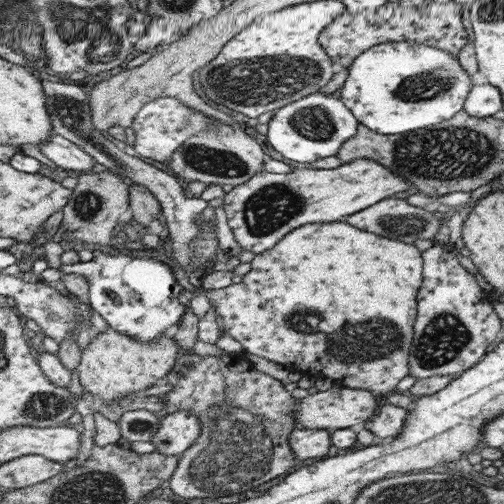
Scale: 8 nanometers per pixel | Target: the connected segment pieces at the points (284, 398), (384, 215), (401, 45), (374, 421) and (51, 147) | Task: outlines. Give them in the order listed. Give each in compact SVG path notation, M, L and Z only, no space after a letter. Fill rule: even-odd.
M182 351L168 375L168 382L172 384L172 390L160 395L167 414L191 410L199 418L201 426L198 440L178 456L178 464L168 480L168 486L180 498L208 498L226 496L224 492L246 492L300 464L288 445L290 433L295 428L291 410L295 410L299 400L292 397L280 380L256 370L241 354L224 352L220 356L201 357L194 352ZM188 363L192 364L191 370L187 368Z
M388 197L365 208L362 212L356 212L354 216L348 216L346 222L350 226L356 226L360 230L366 230L366 232L372 232L372 234L390 238L390 240L402 240L402 242L414 244L414 241L418 240L418 238L432 240L438 234L440 218L441 214L435 209L433 211L430 210L430 207L416 207L410 205L406 199Z
M383 42L370 47L354 59L349 66L348 77L340 92L340 101L358 119L359 124L382 135L402 134L426 126L434 126L452 118L464 108L468 92L472 88L472 76L461 67L456 56L445 50L418 42Z
M386 403L380 413L375 414L366 422L365 428L370 430L379 441L396 439L403 431L409 416L408 408L402 408Z
M56 133L49 136L40 146L40 152L66 170L79 170L81 173L95 172L99 169L95 160L84 152L71 140L58 136Z

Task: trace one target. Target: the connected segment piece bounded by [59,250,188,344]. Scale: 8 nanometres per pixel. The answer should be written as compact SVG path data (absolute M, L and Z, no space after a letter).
M94 250L94 258L88 262L79 261L75 264L63 265L59 269L63 275L80 274L86 278L89 284L88 300L98 315L100 315L109 327L124 336L134 338L140 344L152 344L156 338L166 336L166 331L172 324L177 324L186 314L188 307L180 304L179 294L183 287L176 281L174 272L166 263L153 257L134 257L129 255L106 255Z

